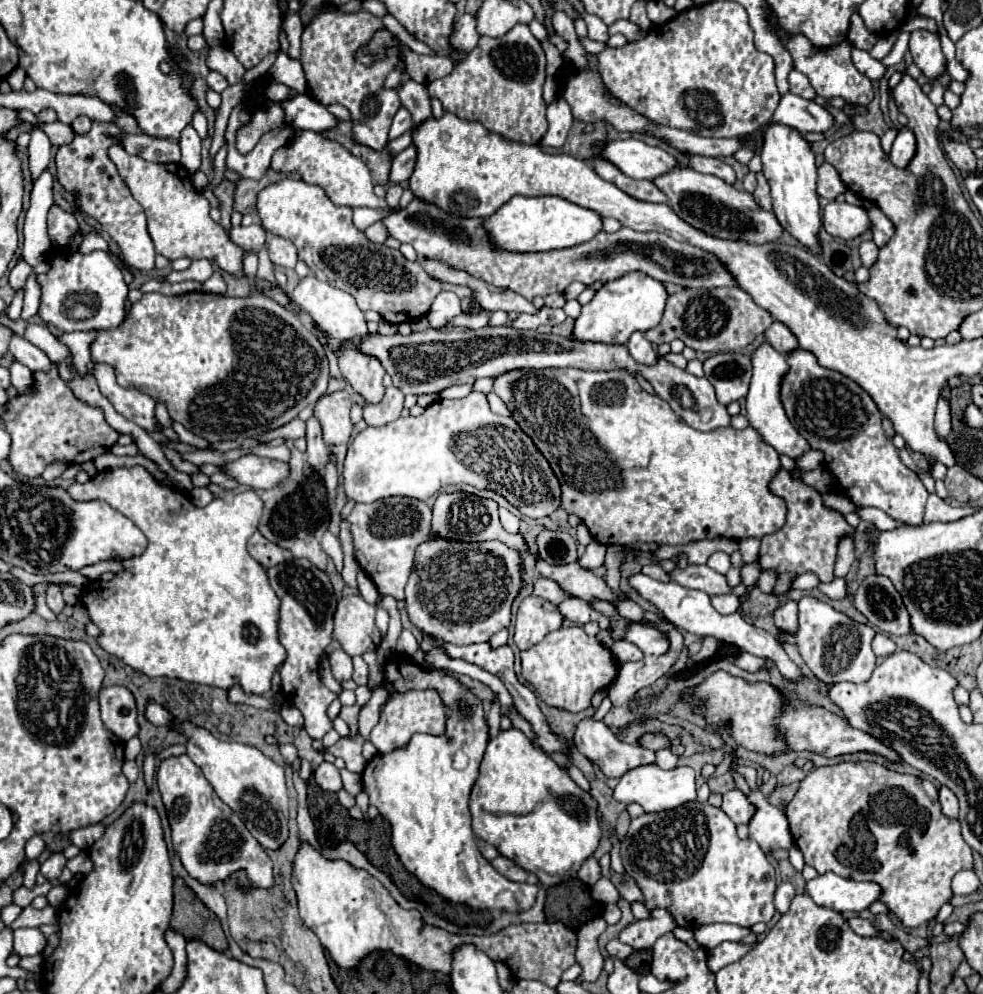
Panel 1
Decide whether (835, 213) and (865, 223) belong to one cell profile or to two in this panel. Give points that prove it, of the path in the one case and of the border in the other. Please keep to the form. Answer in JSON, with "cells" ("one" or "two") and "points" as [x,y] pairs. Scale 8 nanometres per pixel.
{"cells":"one","points":[[840,224]]}

